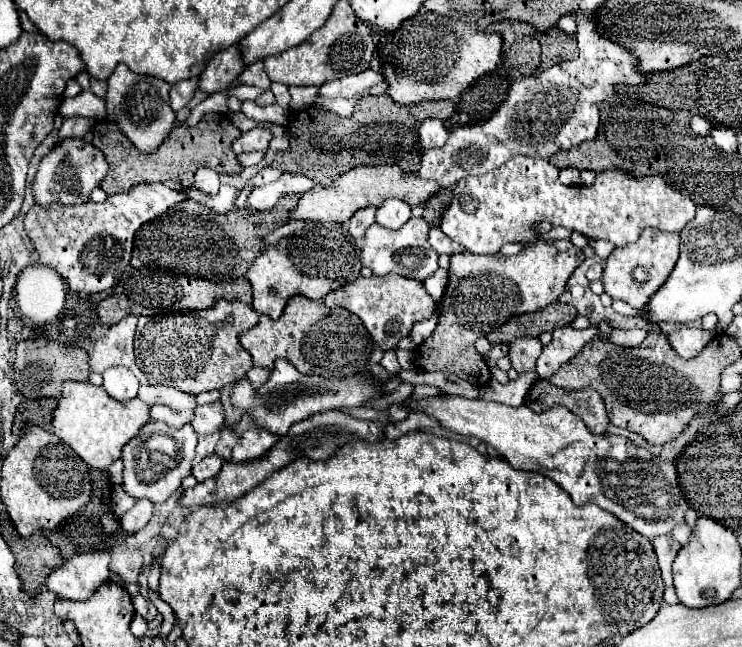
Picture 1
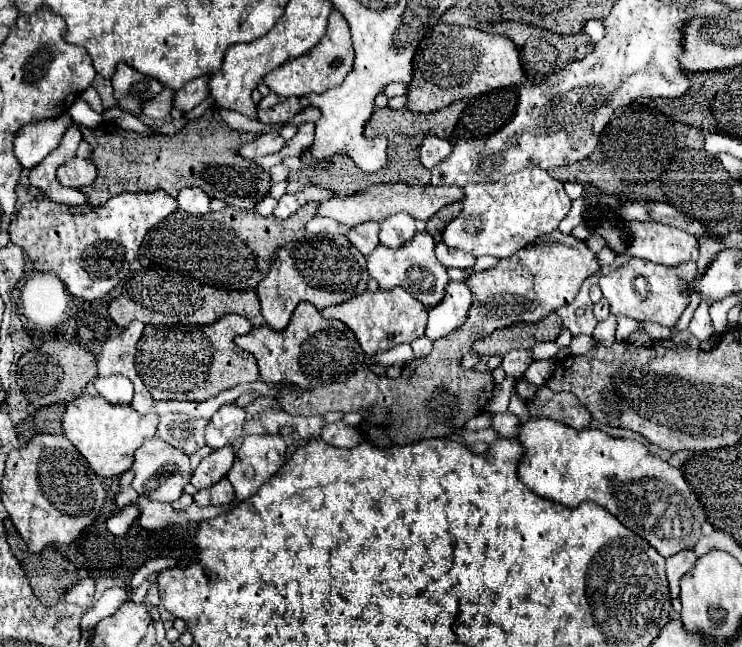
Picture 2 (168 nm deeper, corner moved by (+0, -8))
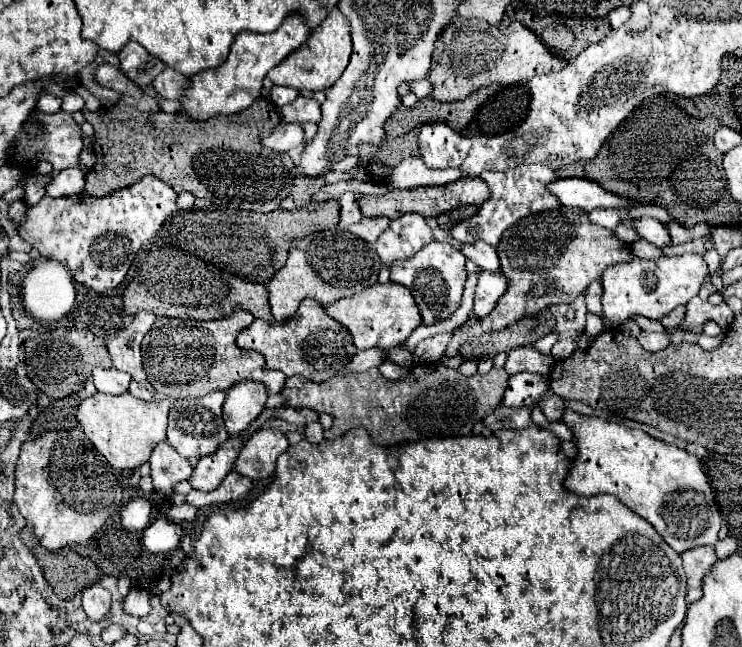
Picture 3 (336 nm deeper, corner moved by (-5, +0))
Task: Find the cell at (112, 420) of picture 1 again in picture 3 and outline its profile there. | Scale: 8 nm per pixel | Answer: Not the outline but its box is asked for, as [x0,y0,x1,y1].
[77,392,169,470]

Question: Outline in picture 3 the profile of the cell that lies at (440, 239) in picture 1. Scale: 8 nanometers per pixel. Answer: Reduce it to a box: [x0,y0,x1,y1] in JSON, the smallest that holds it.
[461,240,501,272]

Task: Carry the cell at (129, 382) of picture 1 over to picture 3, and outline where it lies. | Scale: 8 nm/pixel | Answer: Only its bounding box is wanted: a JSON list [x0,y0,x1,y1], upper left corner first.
[91,368,131,394]

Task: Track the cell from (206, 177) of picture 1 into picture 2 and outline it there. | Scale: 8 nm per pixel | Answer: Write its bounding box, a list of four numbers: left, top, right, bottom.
[176,188,210,214]

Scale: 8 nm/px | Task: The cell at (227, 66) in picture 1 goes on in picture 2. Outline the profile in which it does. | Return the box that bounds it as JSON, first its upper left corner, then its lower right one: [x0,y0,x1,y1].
[174,74,210,112]

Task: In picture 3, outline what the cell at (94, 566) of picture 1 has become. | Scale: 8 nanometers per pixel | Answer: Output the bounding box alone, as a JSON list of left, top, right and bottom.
[83,584,111,622]

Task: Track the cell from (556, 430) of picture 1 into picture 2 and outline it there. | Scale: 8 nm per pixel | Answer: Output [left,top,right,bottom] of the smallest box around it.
[516,418,706,558]

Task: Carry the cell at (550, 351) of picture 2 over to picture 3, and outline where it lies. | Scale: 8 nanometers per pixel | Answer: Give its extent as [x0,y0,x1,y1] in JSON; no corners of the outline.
[505,346,555,376]

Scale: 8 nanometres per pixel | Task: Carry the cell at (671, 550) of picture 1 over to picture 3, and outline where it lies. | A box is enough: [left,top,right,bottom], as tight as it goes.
[683,546,717,588]

